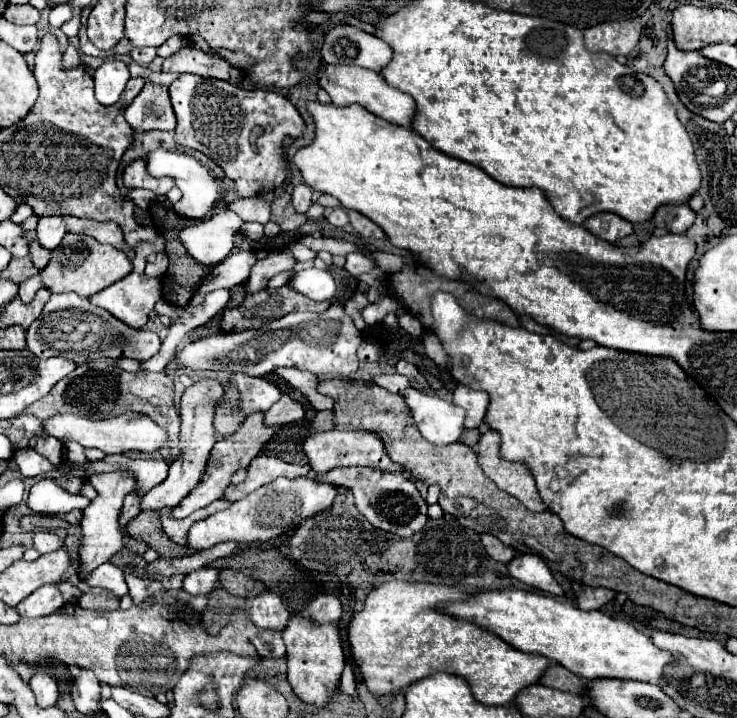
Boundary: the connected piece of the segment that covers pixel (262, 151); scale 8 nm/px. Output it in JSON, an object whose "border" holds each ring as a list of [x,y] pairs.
{"border":[[[181,74],[171,86],[169,96],[177,114],[175,142],[203,152],[235,184],[239,198],[275,190],[287,180],[283,158],[283,138],[301,138],[307,130],[297,108],[275,90],[243,90],[227,80]]]}

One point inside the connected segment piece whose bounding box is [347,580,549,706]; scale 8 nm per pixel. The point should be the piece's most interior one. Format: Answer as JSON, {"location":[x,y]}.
{"location":[398,637]}

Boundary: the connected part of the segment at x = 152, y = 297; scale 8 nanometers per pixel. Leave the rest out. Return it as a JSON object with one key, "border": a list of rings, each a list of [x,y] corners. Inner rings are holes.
{"border":[[[141,242],[135,249],[135,258],[132,261],[134,266],[129,276],[117,280],[115,284],[111,284],[109,288],[97,292],[93,298],[89,298],[95,306],[101,306],[105,310],[109,310],[115,318],[121,318],[121,322],[125,322],[127,326],[133,326],[133,328],[143,328],[147,324],[147,318],[149,318],[149,312],[153,310],[155,302],[161,298],[161,282],[159,278],[149,278],[145,276],[143,268],[147,265],[147,257],[154,253],[153,247],[147,242]]]}

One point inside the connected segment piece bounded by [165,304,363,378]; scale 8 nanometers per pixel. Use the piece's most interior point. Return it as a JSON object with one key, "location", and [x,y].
{"location":[325,344]}

